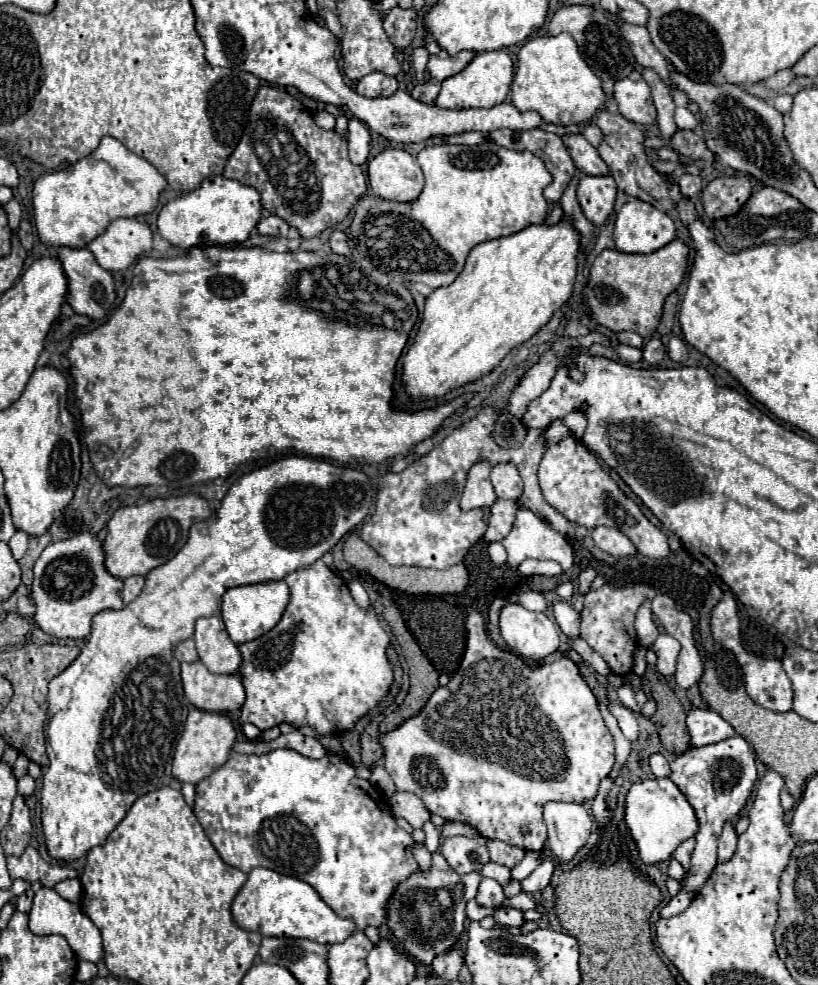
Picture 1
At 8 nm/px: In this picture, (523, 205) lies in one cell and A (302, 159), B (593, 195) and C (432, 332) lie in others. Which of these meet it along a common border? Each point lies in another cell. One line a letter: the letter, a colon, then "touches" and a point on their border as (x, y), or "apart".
A: touches (357, 201)
B: apart
C: touches (480, 243)

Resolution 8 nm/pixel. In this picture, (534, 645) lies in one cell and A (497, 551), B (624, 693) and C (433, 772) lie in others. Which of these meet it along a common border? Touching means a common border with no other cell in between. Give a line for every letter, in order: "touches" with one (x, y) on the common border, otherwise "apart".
A: apart
B: apart
C: touches (520, 656)

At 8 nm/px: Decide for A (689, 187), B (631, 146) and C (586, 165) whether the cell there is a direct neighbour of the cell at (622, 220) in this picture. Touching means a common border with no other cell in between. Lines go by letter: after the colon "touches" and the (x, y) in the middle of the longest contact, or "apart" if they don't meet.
A: apart
B: touches (649, 203)
C: apart

